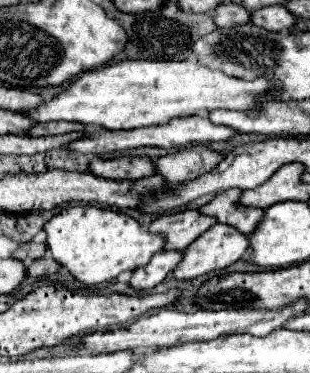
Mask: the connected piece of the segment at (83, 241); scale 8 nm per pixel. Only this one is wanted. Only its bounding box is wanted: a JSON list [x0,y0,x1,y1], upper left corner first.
[46,203,164,285]

